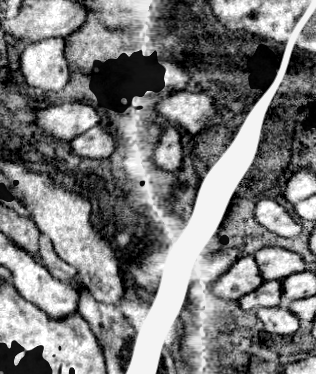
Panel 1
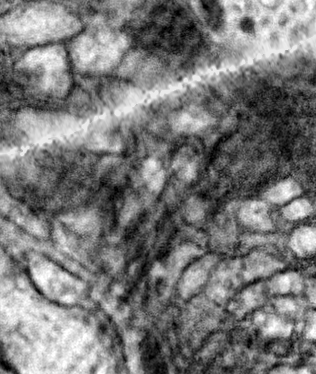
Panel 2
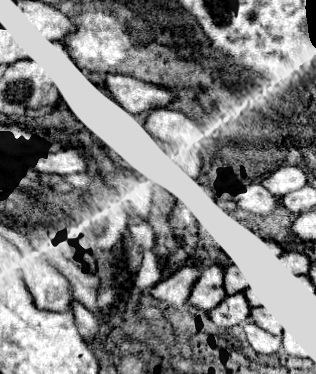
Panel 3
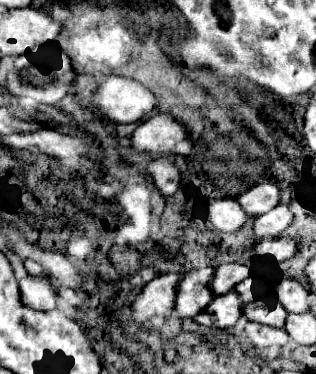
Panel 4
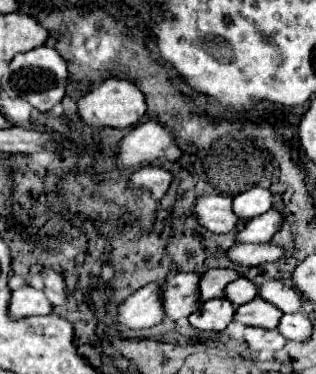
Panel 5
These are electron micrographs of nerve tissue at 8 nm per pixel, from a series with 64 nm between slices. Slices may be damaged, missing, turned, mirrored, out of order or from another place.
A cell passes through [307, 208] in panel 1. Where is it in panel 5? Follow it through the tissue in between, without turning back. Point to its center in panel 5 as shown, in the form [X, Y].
[261, 229]

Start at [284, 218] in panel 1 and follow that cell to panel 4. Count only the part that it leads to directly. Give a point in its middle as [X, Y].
[225, 215]

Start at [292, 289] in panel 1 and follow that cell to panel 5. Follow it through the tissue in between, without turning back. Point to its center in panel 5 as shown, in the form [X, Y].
[243, 291]

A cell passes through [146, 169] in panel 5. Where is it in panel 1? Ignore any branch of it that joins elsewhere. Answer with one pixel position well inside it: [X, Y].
[169, 153]

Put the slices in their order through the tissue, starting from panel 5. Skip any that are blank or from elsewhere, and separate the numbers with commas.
5, 4, 3, 2, 1

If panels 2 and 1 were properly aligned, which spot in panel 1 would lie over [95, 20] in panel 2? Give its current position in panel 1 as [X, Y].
[88, 18]

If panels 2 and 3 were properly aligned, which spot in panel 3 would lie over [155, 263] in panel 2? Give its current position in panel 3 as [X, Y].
[151, 267]

